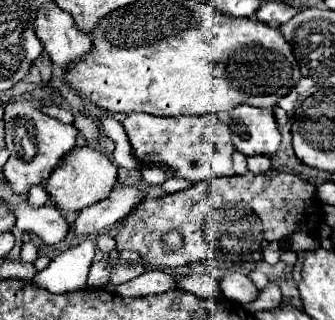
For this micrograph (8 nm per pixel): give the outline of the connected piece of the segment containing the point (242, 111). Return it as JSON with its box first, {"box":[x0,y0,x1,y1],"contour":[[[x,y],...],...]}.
{"box":[228,105,280,155],"contour":[[[238,105],[228,111],[232,145],[244,155],[272,155],[280,145],[280,131],[272,109]]]}

